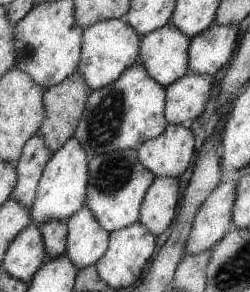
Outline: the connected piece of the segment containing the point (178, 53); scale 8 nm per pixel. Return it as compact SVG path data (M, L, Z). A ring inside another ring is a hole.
M173 23L166 24L142 38L139 63L143 63L149 74L166 88L190 73L190 46L192 38Z

